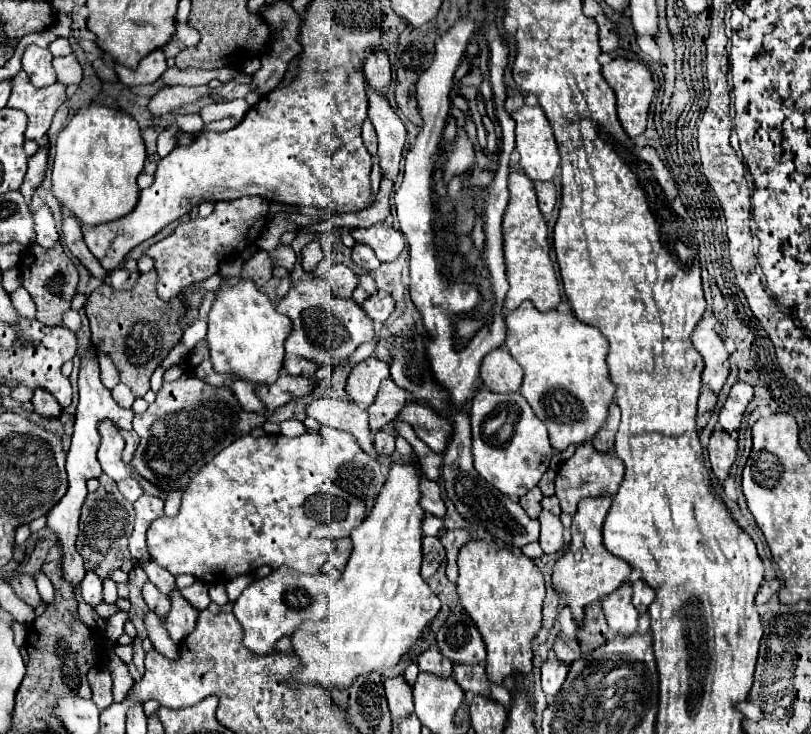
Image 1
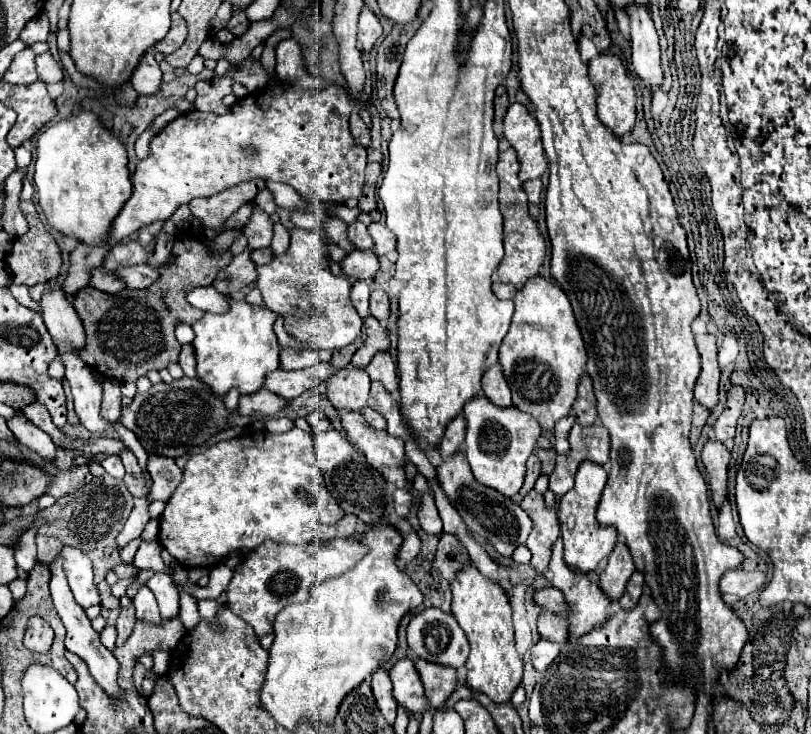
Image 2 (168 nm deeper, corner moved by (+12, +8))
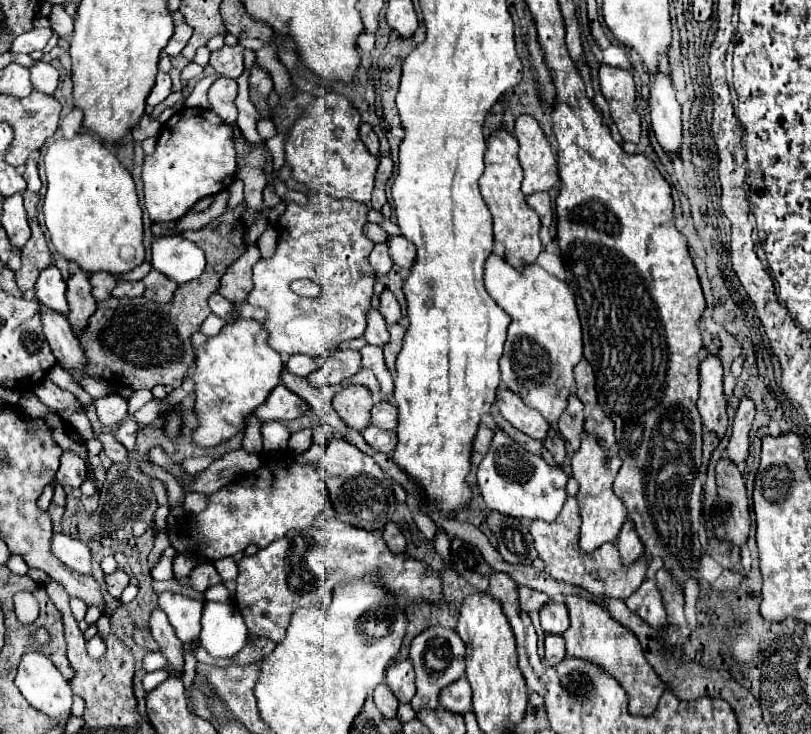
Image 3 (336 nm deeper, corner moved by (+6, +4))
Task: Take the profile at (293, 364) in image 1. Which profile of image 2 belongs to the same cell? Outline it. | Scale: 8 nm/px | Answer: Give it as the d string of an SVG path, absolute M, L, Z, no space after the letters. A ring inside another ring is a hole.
M283 348L281 354L281 368L283 370L297 370L297 368L307 368L317 362L317 354L313 350L293 350L293 348Z

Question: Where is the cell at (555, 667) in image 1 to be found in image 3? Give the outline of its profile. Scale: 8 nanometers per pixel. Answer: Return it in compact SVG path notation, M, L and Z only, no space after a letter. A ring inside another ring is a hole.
M557 634L545 636L545 660L549 666L557 666L565 658L565 640Z

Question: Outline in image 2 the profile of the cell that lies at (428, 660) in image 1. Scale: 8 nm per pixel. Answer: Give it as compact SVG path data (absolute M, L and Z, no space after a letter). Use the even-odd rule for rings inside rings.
M415 658L415 668L423 680L425 694L433 708L439 708L443 700L447 700L455 692L455 686L459 684L459 676L455 668L423 662L421 658Z

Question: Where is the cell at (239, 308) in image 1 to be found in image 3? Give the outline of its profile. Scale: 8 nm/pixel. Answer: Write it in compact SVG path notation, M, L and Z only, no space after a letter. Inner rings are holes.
M237 318L225 324L217 336L207 338L203 350L195 358L195 410L199 426L193 432L197 446L217 446L243 430L243 416L265 402L269 392L281 384L281 354L269 346L269 334L263 324L253 318Z

